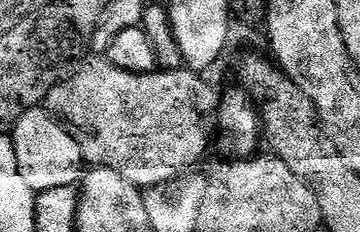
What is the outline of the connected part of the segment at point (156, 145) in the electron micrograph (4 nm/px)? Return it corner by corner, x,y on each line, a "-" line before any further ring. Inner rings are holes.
91,60
85,61
83,65
77,69
75,74
71,74
62,84
58,84
49,91
46,99
46,109
57,122
61,122
70,132
70,136
74,136
74,140
78,140
78,148
82,148
82,156
85,163
89,167
101,166
108,168
114,172
118,172
118,176
126,176
126,180
130,180
130,184
141,188
151,188
153,186
162,186
170,182
175,182
181,176
187,175
193,168
204,158
204,153
208,150
208,145
212,142
212,137
218,134
218,115
220,112
221,95
216,94
216,90
207,82
207,77
201,76
195,70
187,68
183,70
162,70
157,69
150,74
135,74
134,72
122,72
122,68
114,68
114,64
110,64
107,60

